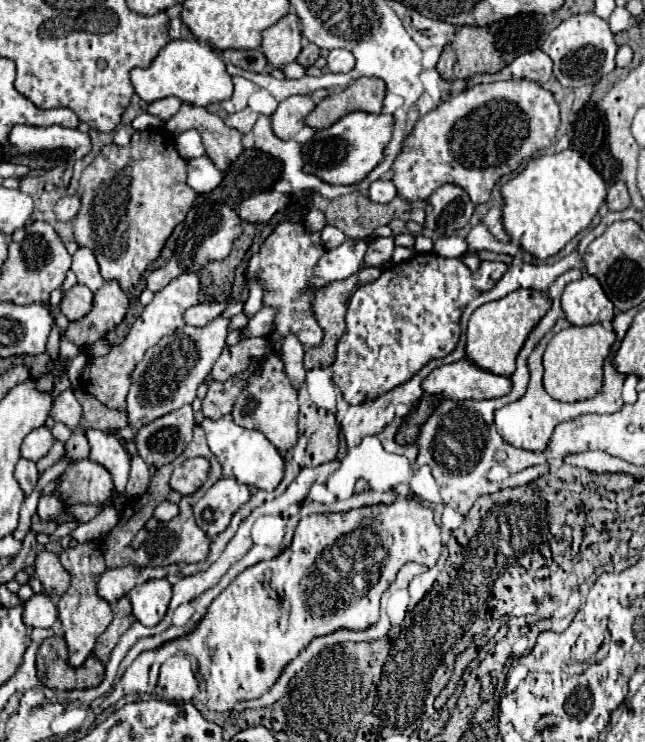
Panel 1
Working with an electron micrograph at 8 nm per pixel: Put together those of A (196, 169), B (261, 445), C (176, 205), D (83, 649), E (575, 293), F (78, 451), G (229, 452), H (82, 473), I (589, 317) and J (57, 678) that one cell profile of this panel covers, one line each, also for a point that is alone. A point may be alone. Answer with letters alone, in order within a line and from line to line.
A
B G
C
D
E I
F
H
J

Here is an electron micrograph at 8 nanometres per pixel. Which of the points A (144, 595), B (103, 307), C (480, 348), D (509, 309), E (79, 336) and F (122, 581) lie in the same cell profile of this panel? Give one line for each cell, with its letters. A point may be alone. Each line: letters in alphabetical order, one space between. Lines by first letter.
A
B E
C D
F

